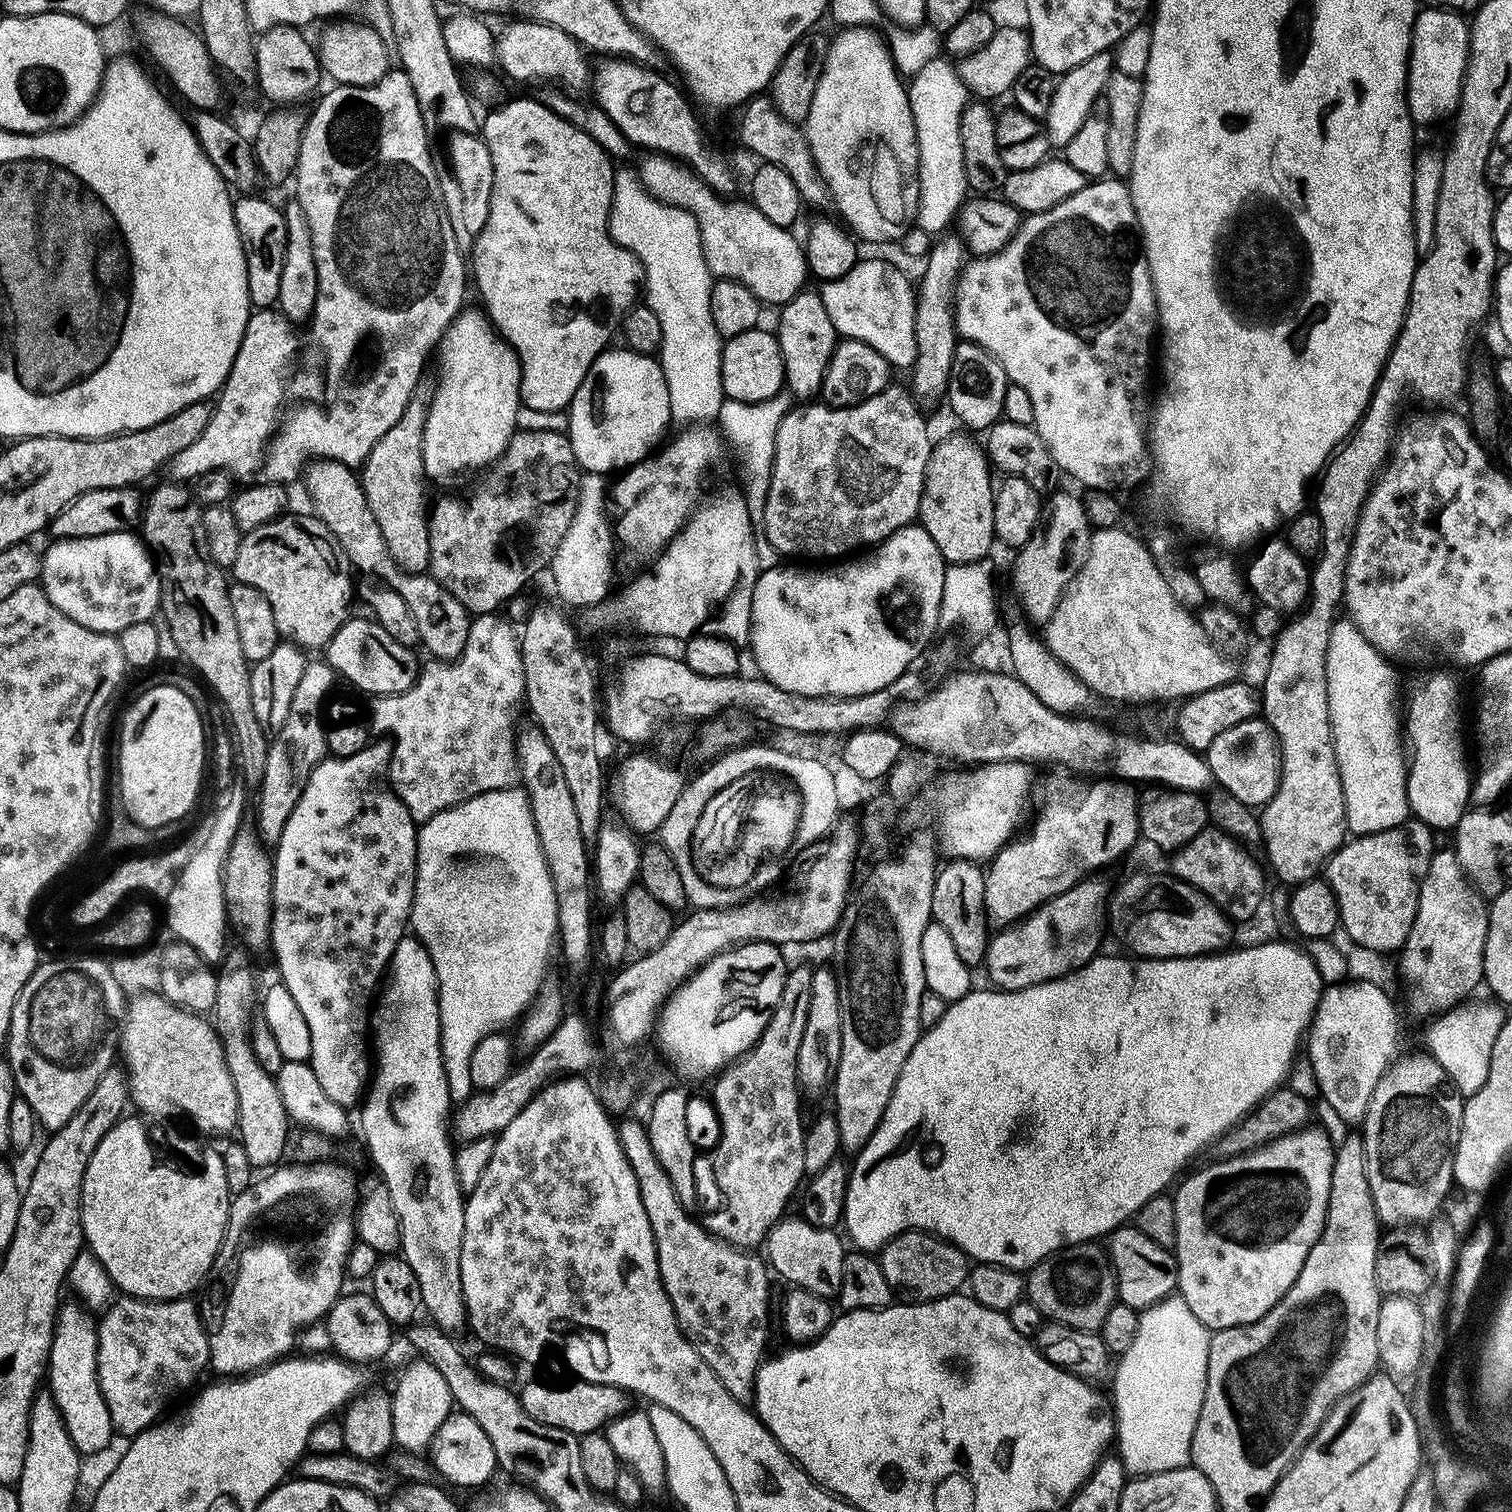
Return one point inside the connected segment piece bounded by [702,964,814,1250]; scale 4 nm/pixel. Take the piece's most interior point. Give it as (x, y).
(758, 1164)

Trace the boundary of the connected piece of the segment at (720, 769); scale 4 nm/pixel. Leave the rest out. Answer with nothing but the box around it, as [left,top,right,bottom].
[658,744,756,909]

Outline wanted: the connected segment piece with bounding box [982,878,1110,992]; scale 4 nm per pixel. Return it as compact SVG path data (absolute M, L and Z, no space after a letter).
M1085 878L1080 880L1073 886L1070 890L1066 890L1062 894L1058 894L1054 898L1050 898L1044 903L1040 908L1035 908L1029 915L1025 916L1023 920L1017 920L1014 924L1009 924L1007 926L1001 927L1000 932L991 937L988 941L988 949L984 955L984 963L982 965L983 971L988 971L988 976L993 980L995 987L997 989L1006 992L1017 992L1023 988L1029 988L1035 984L1044 984L1047 980L1059 980L1060 977L1068 975L1070 972L1075 972L1077 968L1081 968L1083 964L1088 963L1089 960L1093 959L1101 951L1100 948L1100 923L1103 922L1104 916L1106 920L1106 905L1110 900L1110 884L1104 880L1092 880L1096 878Z

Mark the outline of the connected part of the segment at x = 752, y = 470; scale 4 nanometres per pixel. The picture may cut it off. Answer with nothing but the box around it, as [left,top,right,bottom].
[718,390,793,514]

